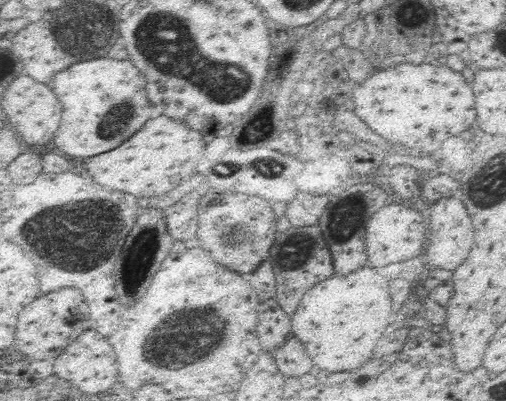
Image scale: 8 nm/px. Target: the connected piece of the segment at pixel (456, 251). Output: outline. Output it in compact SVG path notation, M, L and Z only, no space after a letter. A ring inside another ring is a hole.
M440 199L430 213L428 259L444 269L458 267L472 249L474 227L462 201Z

